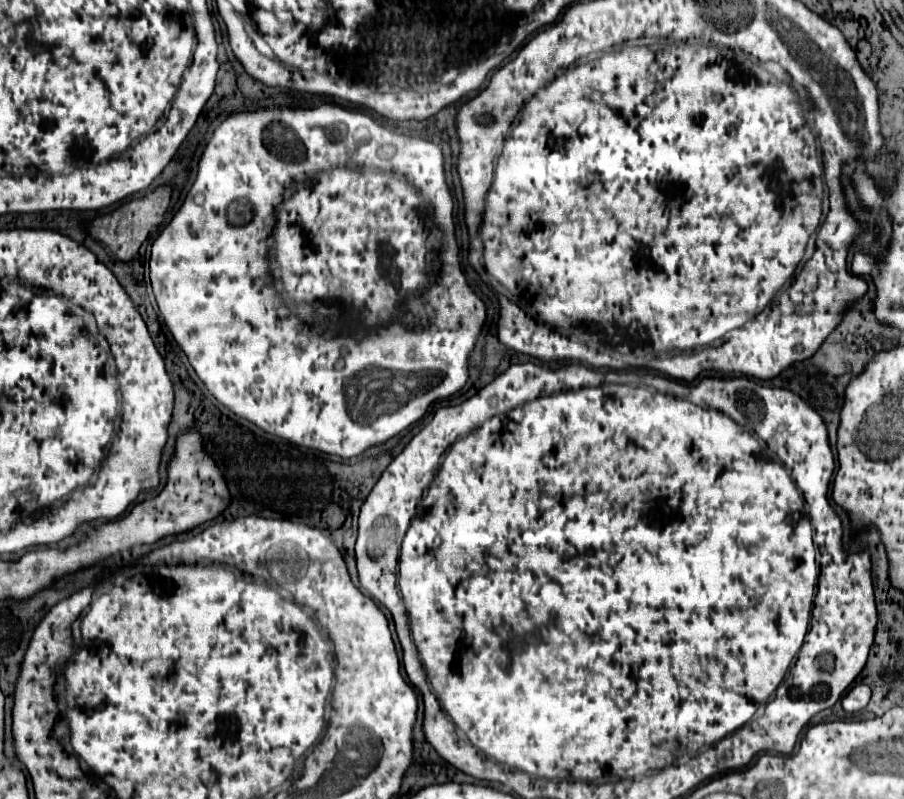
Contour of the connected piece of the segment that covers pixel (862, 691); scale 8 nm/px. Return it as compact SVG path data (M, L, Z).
M857 684L845 694L841 704L845 712L857 712L857 710L863 710L869 704L869 700L871 700L871 688L865 684Z

